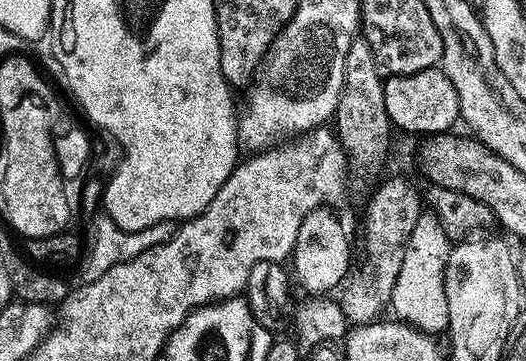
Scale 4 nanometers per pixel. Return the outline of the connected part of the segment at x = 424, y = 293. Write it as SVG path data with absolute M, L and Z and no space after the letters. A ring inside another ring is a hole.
M424 214L417 218L417 226L413 226L413 234L409 238L407 243L407 249L405 250L405 262L401 262L401 274L397 274L395 279L395 285L393 286L393 294L391 295L391 302L389 305L390 311L395 311L394 315L398 317L400 321L404 324L409 324L413 328L419 329L421 332L428 334L436 334L435 332L440 332L440 334L446 333L447 323L449 322L449 306L447 305L447 299L445 298L445 266L447 265L447 254L451 251L453 247L452 241L448 240L445 230L439 225L439 217L434 214Z

